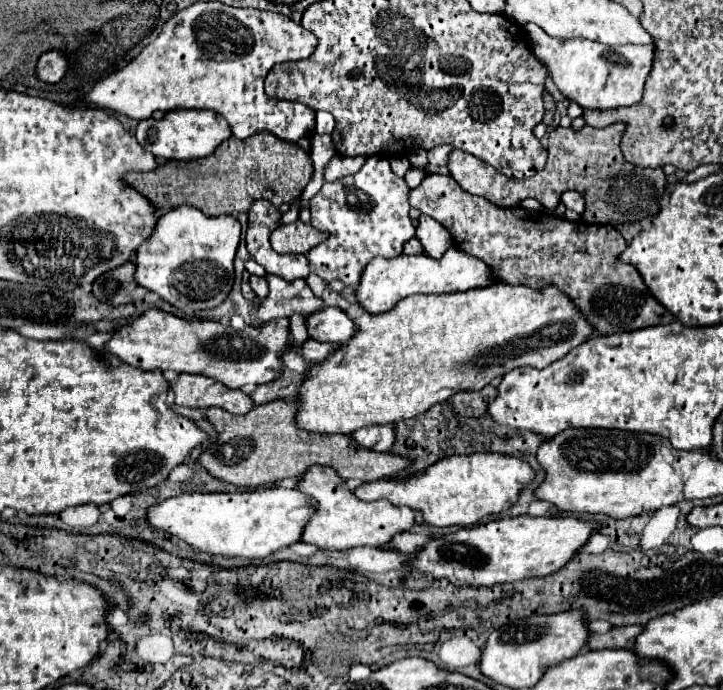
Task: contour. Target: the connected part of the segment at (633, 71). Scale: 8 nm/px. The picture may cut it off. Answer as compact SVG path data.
M526 24L530 48L538 62L542 62L554 80L556 88L568 98L580 104L584 110L606 110L618 106L632 106L642 100L646 74L654 60L654 46L606 46L594 40L558 40L550 38L534 24Z

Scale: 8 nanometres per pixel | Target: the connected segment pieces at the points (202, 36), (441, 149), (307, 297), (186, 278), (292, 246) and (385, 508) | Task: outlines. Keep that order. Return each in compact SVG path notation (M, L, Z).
M196 2L194 6L188 6L186 10L174 14L164 24L160 36L152 44L148 44L124 68L106 76L102 82L96 82L84 94L84 98L72 106L82 108L86 104L86 106L108 108L114 110L116 114L124 114L134 120L152 118L152 114L158 110L162 112L170 112L178 108L214 110L228 120L232 134L236 138L244 140L266 130L286 142L298 142L300 138L310 136L314 132L316 126L314 110L300 102L268 98L264 92L264 80L274 64L308 58L316 50L316 46L318 46L318 38L312 32L308 32L306 28L302 28L300 24L278 12L258 10L258 8L234 8L220 2Z
M450 144L430 148L430 150L428 150L428 162L430 162L430 164L438 164L438 166L446 166L446 158L448 158L448 154L450 154L452 150L454 150L454 146L450 146Z
M268 276L268 296L260 302L256 320L260 324L276 320L276 318L290 318L290 314L298 312L304 318L314 310L322 310L324 302L312 294L306 280L286 282L278 276Z
M178 206L162 214L140 248L136 250L134 282L150 292L156 292L162 300L184 312L196 312L204 308L216 308L222 304L234 284L234 256L240 244L240 222L234 216L206 216L196 206Z
M296 220L292 224L278 226L270 236L270 244L278 254L306 254L310 248L324 242L326 238L326 232L320 232L312 224Z
M308 466L296 486L302 494L316 500L316 510L302 532L302 542L314 544L320 550L348 550L354 546L380 546L394 534L408 530L416 516L408 506L394 506L388 500L362 502L352 496L352 490L330 466Z

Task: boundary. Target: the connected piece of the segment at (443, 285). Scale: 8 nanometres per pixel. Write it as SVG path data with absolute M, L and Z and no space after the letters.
M450 248L440 260L434 260L426 254L422 256L406 256L400 254L396 258L374 258L364 268L360 282L356 286L356 298L360 306L364 306L370 314L382 314L392 310L396 302L412 294L450 294L450 292L464 292L470 288L484 288L490 286L494 278L490 278L490 270L478 262L478 258L470 258L462 254L462 250Z

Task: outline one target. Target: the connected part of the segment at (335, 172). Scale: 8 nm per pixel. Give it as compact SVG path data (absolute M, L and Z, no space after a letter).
M334 156L328 166L326 166L326 182L330 180L338 180L342 176L350 176L354 172L358 172L362 168L362 164L366 162L366 156L356 156L356 158L348 158L348 156Z

